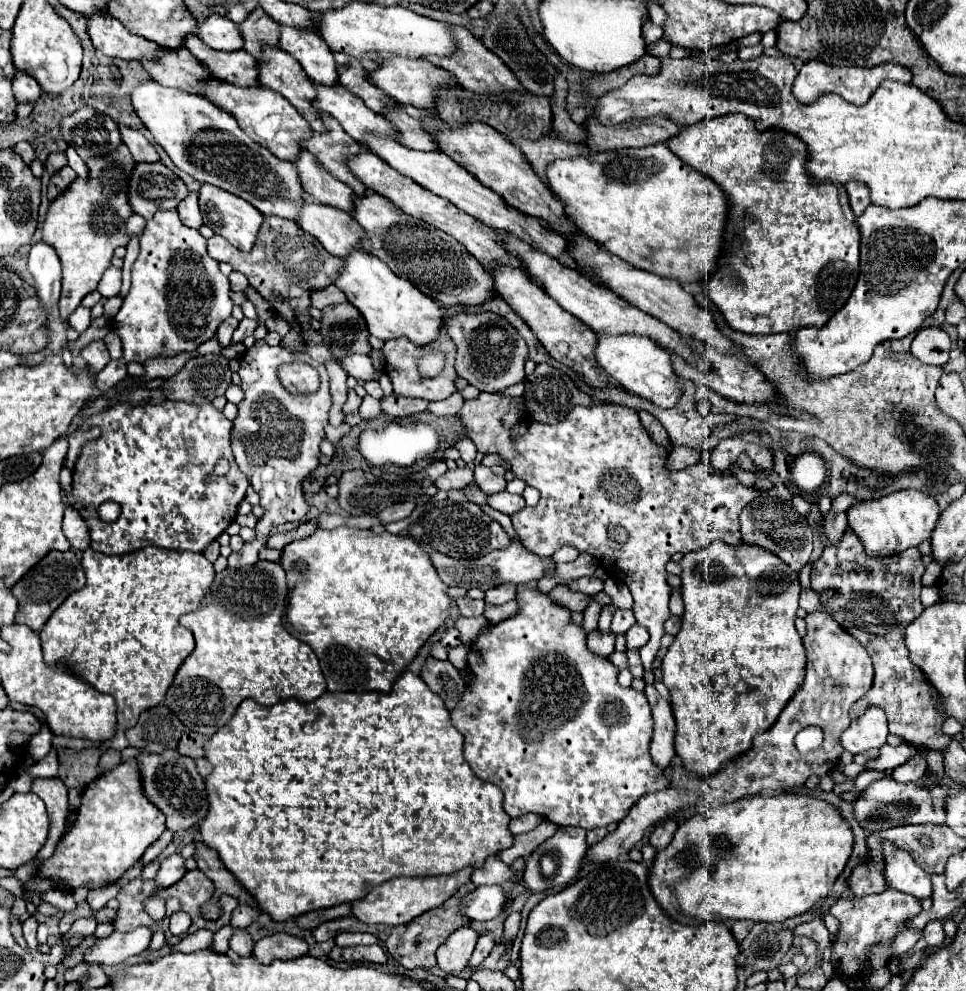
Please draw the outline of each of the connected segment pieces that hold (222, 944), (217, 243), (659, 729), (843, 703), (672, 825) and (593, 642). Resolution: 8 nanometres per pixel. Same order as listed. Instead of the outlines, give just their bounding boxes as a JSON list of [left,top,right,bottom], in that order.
[[212,925,234,953],[208,215,342,363],[644,685,676,771],[708,605,874,805],[650,819,678,851],[588,631,614,659]]

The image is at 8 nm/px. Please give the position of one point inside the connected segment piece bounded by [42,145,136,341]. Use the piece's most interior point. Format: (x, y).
(84, 225)

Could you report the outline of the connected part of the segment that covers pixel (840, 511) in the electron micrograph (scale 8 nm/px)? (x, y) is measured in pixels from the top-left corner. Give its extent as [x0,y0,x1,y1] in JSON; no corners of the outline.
[824,493,856,543]

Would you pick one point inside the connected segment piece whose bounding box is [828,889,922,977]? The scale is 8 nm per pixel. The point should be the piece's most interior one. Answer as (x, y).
(864, 921)

